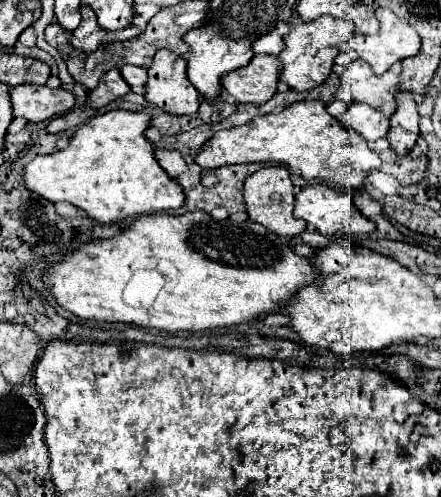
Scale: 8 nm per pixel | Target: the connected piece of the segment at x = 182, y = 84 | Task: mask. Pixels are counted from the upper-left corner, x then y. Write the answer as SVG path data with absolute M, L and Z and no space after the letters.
M158 50L148 68L144 98L168 114L194 114L200 94L186 76L186 58L170 50Z

